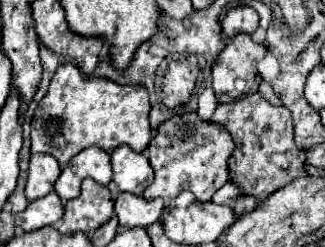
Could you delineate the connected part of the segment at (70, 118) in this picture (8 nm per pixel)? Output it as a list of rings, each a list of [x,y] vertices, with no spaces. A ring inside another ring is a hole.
[[[62,64],[56,74],[50,80],[50,88],[46,96],[42,98],[40,106],[36,108],[34,120],[32,120],[32,152],[46,152],[52,154],[60,166],[64,168],[78,152],[82,152],[88,146],[98,146],[106,152],[112,152],[120,144],[128,144],[132,150],[142,152],[150,138],[152,138],[152,128],[148,124],[148,112],[150,112],[150,102],[148,102],[148,90],[144,86],[122,86],[116,84],[108,78],[94,78],[94,76],[84,76],[80,70],[72,64]]]

